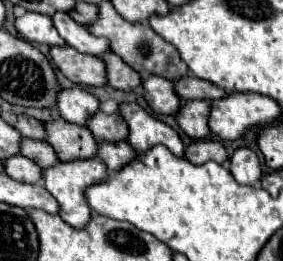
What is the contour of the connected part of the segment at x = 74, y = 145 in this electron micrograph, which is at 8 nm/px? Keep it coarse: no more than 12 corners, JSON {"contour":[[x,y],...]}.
{"contour":[[48,121],[46,141],[60,161],[96,157],[86,127]]}

